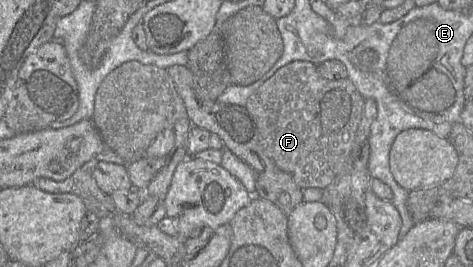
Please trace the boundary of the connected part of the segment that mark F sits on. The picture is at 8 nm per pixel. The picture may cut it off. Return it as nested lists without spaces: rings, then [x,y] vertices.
[[[293,61],[278,69],[247,100],[245,108],[258,128],[264,152],[301,188],[325,189],[349,162],[355,135],[360,124],[365,99],[347,79],[327,80],[318,73],[317,65]]]

